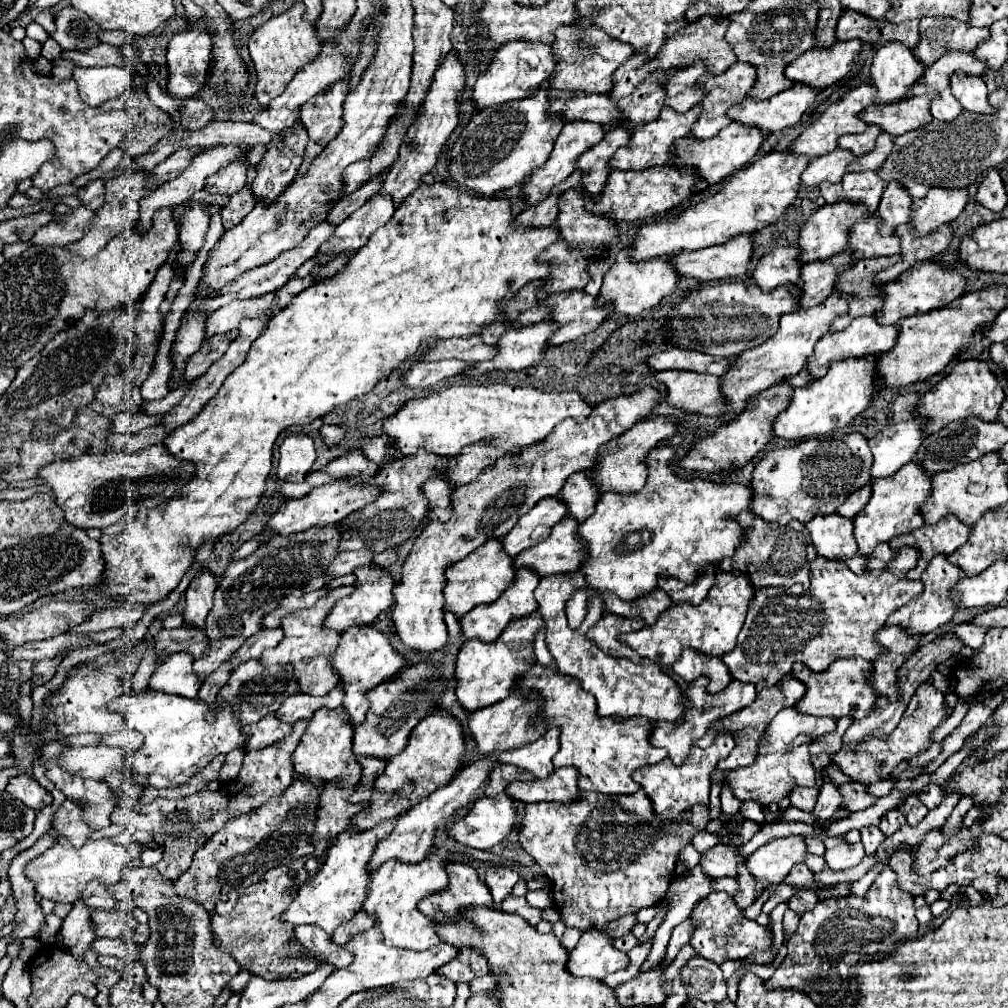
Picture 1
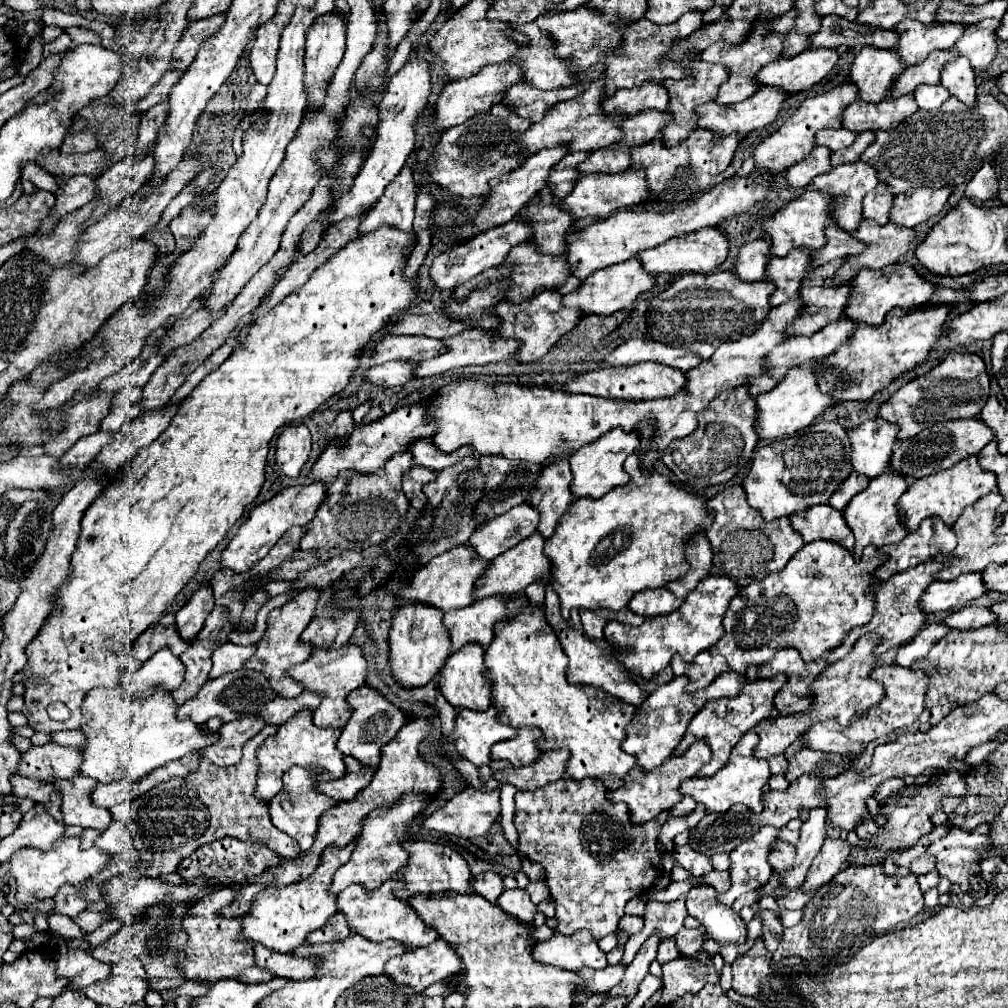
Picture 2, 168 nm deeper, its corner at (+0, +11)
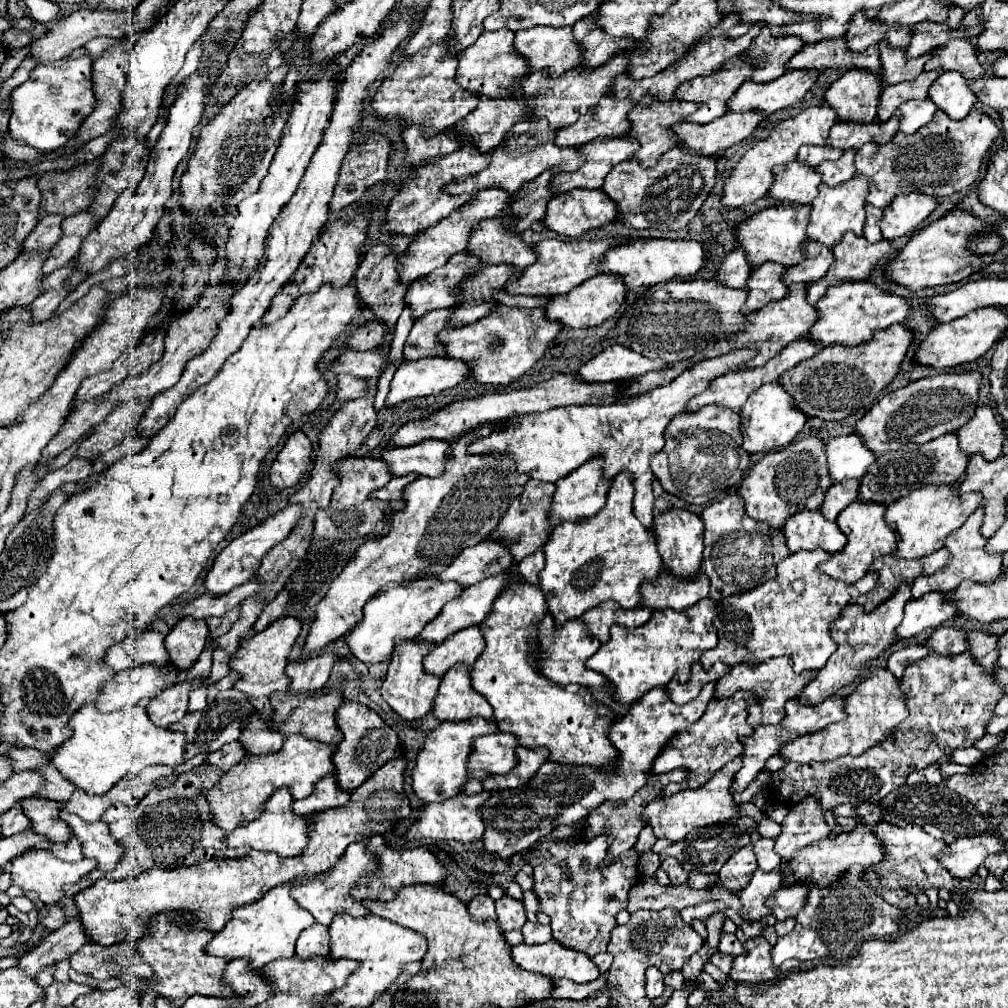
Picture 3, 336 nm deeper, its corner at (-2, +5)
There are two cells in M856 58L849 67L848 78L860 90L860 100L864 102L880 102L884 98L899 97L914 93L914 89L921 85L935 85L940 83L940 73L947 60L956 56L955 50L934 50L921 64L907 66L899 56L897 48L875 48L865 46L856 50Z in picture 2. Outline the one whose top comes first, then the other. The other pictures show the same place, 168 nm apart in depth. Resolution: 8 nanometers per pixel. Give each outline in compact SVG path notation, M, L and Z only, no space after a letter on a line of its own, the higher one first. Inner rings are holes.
M865 46L858 48L856 54L848 78L860 90L859 99L880 102L891 97L894 81L907 67L897 48Z
M953 49L934 50L921 64L907 66L894 81L891 97L914 93L917 86L939 84L942 67L954 56Z

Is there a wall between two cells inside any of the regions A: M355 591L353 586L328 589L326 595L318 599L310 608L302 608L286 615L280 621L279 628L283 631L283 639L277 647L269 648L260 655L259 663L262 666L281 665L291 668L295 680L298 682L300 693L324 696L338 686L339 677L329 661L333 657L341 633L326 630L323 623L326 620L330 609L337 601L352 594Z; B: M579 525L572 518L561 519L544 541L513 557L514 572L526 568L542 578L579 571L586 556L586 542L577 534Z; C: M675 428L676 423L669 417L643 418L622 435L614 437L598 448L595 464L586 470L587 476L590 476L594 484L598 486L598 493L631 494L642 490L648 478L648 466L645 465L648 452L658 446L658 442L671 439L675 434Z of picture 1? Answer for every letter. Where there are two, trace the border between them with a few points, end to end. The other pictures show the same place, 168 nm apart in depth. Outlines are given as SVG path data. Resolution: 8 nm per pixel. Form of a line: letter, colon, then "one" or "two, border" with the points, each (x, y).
A: one
B: one
C: one

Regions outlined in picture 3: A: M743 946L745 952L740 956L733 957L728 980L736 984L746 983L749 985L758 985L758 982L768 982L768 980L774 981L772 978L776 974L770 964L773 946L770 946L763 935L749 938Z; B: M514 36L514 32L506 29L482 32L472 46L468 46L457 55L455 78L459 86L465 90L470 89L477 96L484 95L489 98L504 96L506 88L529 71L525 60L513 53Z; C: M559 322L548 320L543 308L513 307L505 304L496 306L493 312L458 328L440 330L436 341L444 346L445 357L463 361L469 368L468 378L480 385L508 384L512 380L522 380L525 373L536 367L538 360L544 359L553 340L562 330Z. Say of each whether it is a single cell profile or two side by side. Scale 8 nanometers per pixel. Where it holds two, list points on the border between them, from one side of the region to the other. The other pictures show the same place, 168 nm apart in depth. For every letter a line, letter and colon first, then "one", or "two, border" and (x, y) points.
A: one
B: one
C: one

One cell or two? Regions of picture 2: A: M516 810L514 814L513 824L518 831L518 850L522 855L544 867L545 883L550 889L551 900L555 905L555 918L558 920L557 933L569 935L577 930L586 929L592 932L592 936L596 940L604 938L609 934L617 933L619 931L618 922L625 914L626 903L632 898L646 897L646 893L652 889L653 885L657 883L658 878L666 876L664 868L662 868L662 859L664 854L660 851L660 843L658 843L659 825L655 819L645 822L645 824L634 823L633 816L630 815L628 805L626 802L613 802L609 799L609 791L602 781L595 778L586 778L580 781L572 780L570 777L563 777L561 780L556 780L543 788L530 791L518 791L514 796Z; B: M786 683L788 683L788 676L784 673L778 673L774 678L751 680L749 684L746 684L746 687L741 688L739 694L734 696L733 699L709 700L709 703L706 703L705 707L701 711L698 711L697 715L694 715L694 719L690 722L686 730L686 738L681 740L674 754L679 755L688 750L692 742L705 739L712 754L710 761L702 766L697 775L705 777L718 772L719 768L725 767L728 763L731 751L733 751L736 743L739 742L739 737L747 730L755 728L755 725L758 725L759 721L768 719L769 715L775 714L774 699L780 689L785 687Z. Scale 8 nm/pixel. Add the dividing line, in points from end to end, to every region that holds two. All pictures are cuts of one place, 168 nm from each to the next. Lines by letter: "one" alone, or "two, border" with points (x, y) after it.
A: one
B: one

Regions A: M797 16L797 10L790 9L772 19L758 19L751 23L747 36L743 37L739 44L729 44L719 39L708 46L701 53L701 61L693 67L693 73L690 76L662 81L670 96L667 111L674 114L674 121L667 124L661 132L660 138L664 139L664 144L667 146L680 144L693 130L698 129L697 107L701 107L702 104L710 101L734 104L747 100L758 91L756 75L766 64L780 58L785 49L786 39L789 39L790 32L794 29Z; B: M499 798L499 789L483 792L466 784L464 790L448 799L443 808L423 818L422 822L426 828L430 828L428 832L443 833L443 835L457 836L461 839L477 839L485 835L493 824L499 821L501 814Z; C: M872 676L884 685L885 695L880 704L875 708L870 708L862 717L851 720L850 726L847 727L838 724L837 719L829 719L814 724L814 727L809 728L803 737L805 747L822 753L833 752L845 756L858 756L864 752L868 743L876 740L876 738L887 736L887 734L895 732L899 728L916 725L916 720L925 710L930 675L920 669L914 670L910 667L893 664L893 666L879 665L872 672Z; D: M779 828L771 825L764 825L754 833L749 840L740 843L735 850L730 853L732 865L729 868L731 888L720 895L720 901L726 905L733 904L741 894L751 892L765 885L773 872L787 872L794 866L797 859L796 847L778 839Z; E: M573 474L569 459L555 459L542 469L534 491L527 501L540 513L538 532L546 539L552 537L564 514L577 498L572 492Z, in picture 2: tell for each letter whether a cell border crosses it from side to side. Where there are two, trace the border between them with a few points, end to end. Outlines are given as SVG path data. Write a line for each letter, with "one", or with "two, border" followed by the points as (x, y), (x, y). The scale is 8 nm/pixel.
A: two, border (701, 61), (722, 63), (728, 69), (728, 78), (717, 91), (717, 100)
B: one
C: one
D: two, border (779, 840), (772, 846), (772, 851), (768, 857), (774, 871)
E: one

